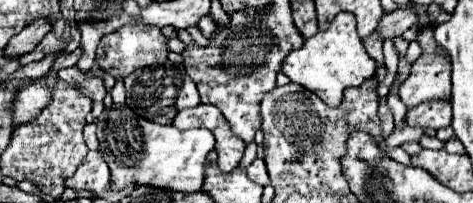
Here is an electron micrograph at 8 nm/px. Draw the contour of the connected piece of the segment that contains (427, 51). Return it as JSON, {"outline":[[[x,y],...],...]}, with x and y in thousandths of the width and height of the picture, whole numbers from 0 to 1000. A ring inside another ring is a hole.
{"outline":[[[896,128],[896,148],[884,167],[879,207],[892,236],[892,286],[884,286],[871,315],[863,394],[846,424],[846,483],[863,532],[884,522],[888,502],[922,493],[922,483],[943,483],[951,493],[951,286],[926,266],[926,217],[918,197],[918,128]]]}

